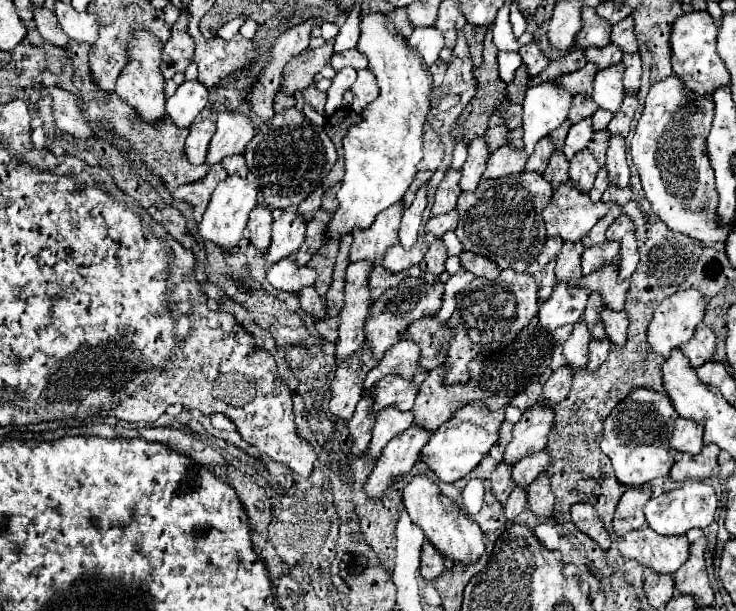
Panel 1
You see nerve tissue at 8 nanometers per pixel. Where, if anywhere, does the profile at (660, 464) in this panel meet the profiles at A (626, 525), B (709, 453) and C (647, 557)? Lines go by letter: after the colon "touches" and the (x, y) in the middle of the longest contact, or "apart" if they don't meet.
A: touches (638, 486)
B: touches (673, 464)
C: apart

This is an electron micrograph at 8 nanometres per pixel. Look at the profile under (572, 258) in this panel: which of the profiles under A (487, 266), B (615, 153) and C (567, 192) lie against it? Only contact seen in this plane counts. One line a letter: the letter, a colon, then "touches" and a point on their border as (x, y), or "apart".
A: apart
B: apart
C: touches (572, 241)

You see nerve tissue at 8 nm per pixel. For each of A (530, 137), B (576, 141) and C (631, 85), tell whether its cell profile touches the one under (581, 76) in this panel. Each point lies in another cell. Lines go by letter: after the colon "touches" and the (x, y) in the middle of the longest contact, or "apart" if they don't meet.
A: touches (565, 89)
B: apart
C: apart

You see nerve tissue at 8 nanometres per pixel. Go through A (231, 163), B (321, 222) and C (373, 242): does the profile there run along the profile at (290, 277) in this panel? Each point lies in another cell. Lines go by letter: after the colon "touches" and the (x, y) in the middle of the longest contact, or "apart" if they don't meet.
A: apart
B: touches (297, 264)
C: apart

